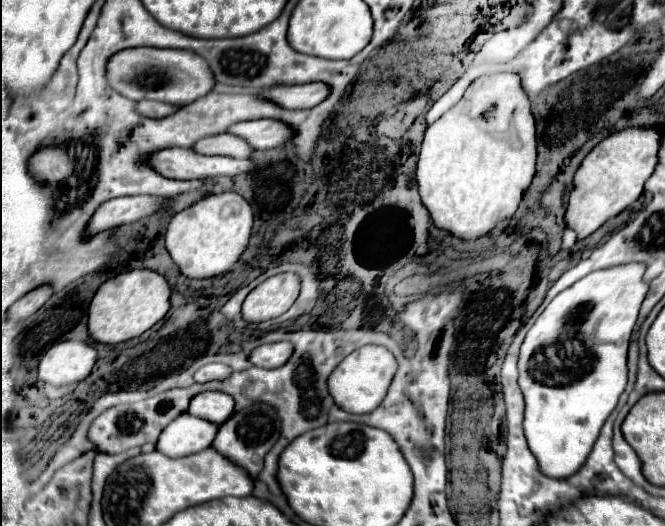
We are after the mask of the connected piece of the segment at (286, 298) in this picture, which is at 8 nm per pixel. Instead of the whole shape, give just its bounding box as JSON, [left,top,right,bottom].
[242,272,300,324]

